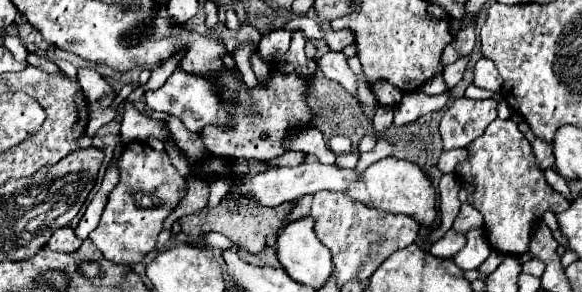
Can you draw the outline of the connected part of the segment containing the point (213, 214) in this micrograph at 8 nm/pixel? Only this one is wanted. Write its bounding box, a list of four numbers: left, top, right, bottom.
[181,202,291,252]

